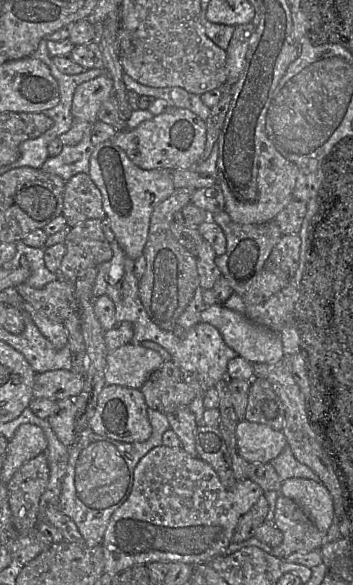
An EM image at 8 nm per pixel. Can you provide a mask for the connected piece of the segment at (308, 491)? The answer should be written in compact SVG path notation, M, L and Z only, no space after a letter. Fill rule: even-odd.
M303 478L282 481L279 495L294 501L319 531L326 532L332 521L332 502L321 483Z

